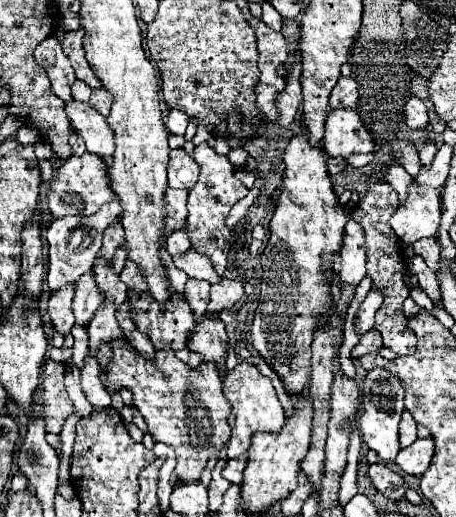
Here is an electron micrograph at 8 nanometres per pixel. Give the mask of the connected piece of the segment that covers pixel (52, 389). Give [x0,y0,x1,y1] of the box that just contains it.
[41,360,73,434]

